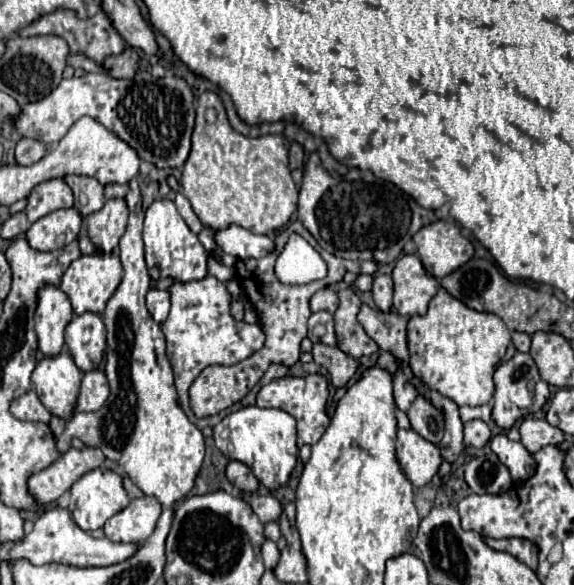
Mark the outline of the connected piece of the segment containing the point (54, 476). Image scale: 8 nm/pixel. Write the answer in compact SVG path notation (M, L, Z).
M83 447L83 449L69 449L63 453L55 463L51 463L47 469L33 473L27 479L29 495L35 499L37 505L51 505L55 503L63 493L69 491L69 487L87 471L93 471L97 467L103 467L105 455L99 447Z

